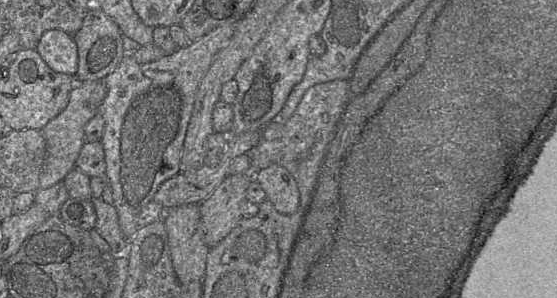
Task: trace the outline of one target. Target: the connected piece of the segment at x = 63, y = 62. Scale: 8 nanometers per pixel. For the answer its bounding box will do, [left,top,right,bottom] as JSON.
[36,29,78,78]

